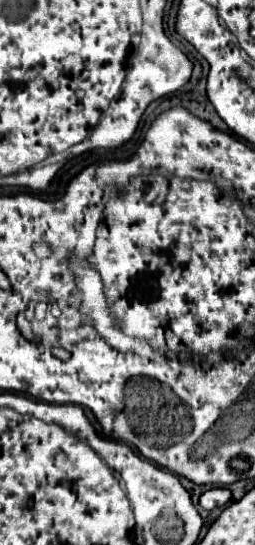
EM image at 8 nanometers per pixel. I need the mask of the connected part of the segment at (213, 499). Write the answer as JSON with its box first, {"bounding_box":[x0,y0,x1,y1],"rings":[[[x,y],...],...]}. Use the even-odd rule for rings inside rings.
{"bounding_box":[199,487,231,511],"rings":[[[213,487],[213,489],[207,489],[201,499],[199,499],[199,505],[207,511],[215,509],[215,507],[221,507],[225,503],[229,503],[231,499],[231,491],[227,487]]]}

